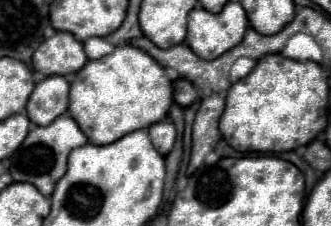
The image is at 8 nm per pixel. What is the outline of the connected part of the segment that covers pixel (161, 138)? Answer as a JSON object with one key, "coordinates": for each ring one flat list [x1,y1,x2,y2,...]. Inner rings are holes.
{"coordinates":[[156,122,154,126,148,128,148,132,150,132,150,138,154,142,154,148,160,154,168,154,172,150,172,144,176,138,176,128,172,122]]}

